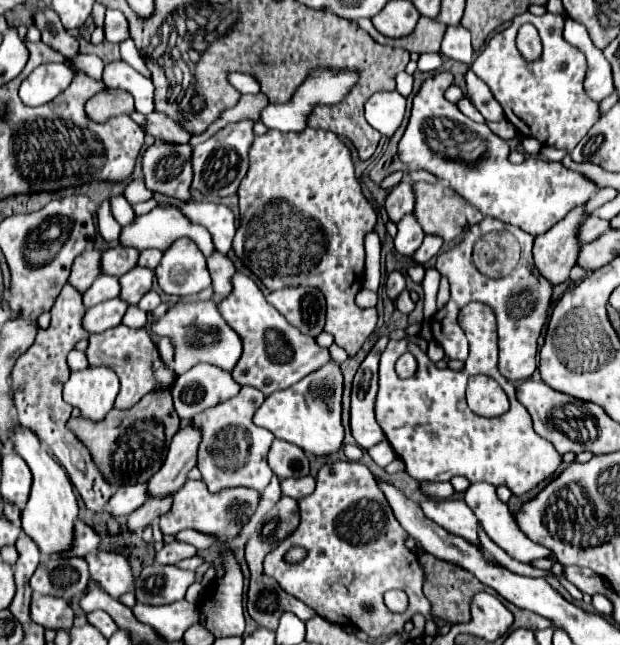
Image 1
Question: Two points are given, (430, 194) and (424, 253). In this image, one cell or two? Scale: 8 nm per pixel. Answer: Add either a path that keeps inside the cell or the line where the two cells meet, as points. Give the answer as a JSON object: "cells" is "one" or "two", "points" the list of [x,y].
{"cells":"two","points":[[426,235],[437,235],[439,238],[441,238],[441,240],[443,240],[444,243]]}

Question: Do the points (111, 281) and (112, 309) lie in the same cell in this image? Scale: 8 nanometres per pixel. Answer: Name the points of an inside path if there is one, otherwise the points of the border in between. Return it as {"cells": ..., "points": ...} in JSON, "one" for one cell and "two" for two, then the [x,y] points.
{"cells":"two","points":[[86,309],[92,308],[97,304],[101,304],[101,302],[106,302],[107,300],[112,300],[113,298],[118,297]]}

